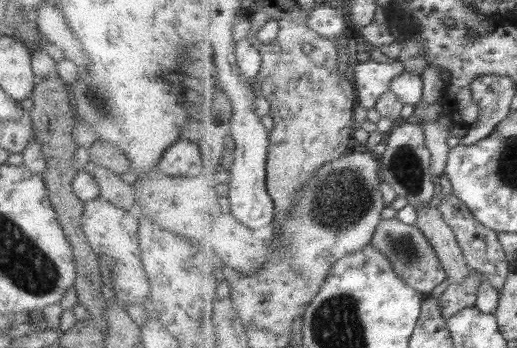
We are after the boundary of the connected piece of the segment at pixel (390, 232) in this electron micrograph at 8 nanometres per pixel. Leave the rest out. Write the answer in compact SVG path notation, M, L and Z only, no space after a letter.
M398 217L385 219L379 226L378 233L372 242L379 251L383 251L394 264L395 271L410 286L422 292L425 295L431 295L445 280L448 280L448 274L443 267L439 251L435 250L435 245L427 238L427 235L420 230L417 224L405 224Z

